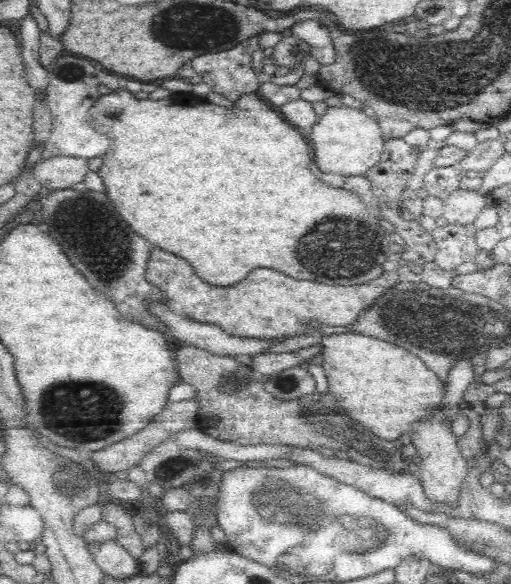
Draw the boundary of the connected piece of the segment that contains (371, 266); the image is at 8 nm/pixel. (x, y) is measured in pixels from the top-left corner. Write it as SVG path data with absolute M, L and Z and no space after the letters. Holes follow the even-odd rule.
M123 91L121 95L105 93L97 99L95 105L89 110L89 115L93 129L109 138L109 149L101 156L102 165L97 172L103 178L106 194L109 200L113 201L121 218L129 223L129 228L139 233L141 237L145 237L148 243L153 243L155 247L161 247L163 251L169 251L169 253L175 253L187 259L187 262L191 263L195 269L195 274L201 277L202 281L217 286L233 285L241 282L250 272L253 272L255 267L263 267L277 269L295 280L310 280L327 285L362 285L380 277L384 271L383 263L392 257L389 251L389 246L392 244L390 237L379 226L373 213L367 210L355 192L343 187L329 186L309 171L309 163L313 160L313 148L308 138L296 127L284 121L275 109L271 109L266 101L261 100L259 94L245 93L239 97L233 107L229 108L208 102L207 98L192 93L174 94L159 100L137 99L127 91ZM255 241L289 241L289 243L255 243Z

